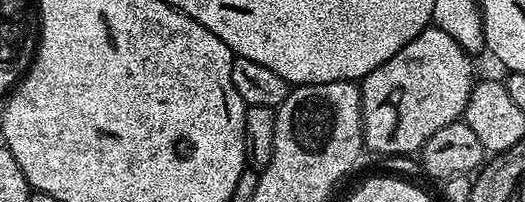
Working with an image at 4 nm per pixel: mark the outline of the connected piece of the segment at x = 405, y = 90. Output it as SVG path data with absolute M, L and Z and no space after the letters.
M429 26L422 30L422 34L418 34L418 38L414 38L406 46L402 46L402 50L398 50L398 54L394 54L394 58L390 58L386 62L382 62L382 66L378 66L371 72L369 76L365 76L359 81L360 90L360 109L362 110L362 130L364 131L364 147L370 153L381 152L381 157L403 156L405 154L419 153L420 147L426 142L426 138L430 138L430 134L442 130L442 126L450 126L457 123L463 117L468 99L472 93L472 85L474 77L472 77L472 60L473 57L466 50L462 50L462 46L458 46L458 42L454 42L454 38L450 38L450 34L446 34L446 30L435 26Z

